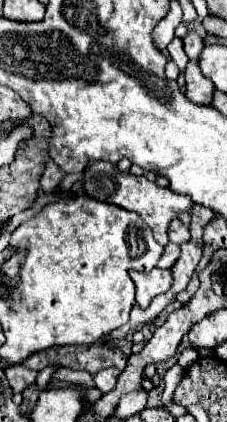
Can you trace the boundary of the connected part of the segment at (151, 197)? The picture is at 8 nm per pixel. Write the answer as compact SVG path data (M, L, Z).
M92 162L88 164L88 170L84 174L84 192L90 198L98 198L98 200L106 200L106 202L114 202L126 210L138 212L148 226L154 230L154 238L166 246L168 244L168 224L178 218L180 212L190 212L194 202L190 196L186 194L178 194L170 188L160 188L156 182L146 180L144 176L134 176L130 172L120 172L114 164L110 162Z

